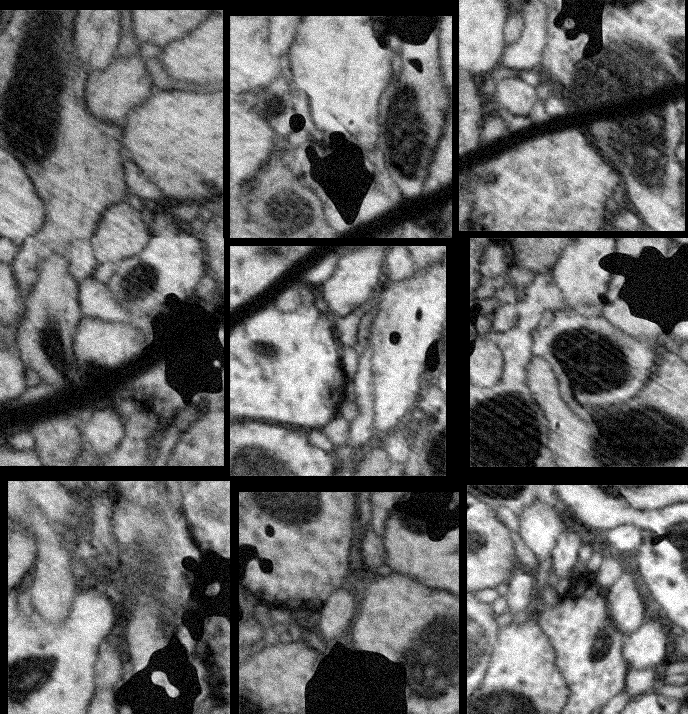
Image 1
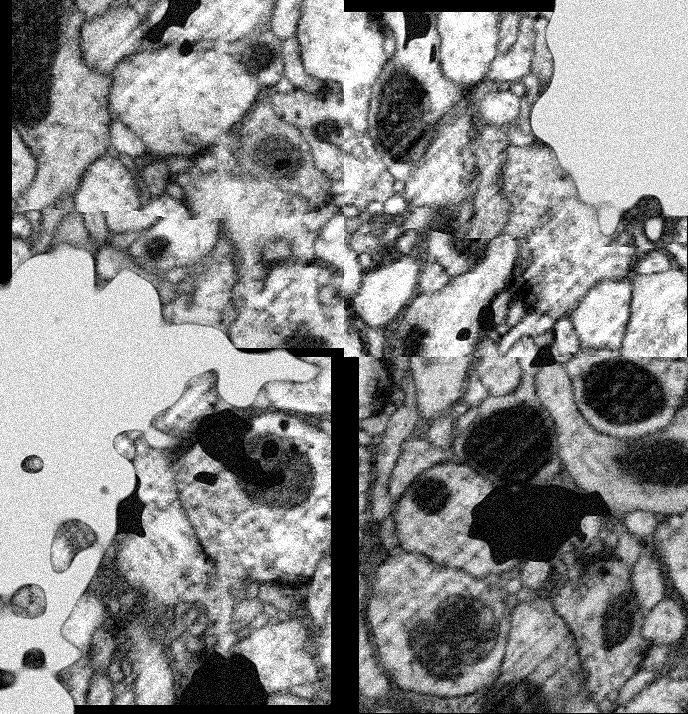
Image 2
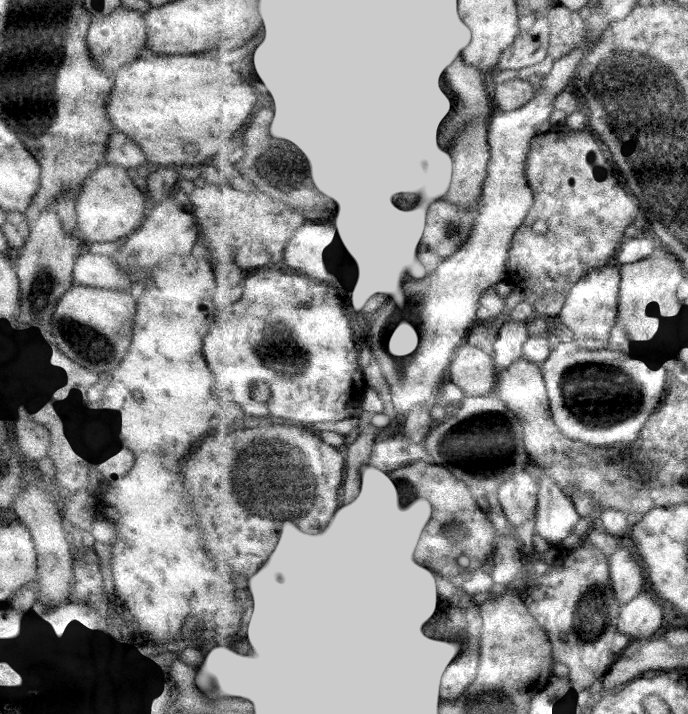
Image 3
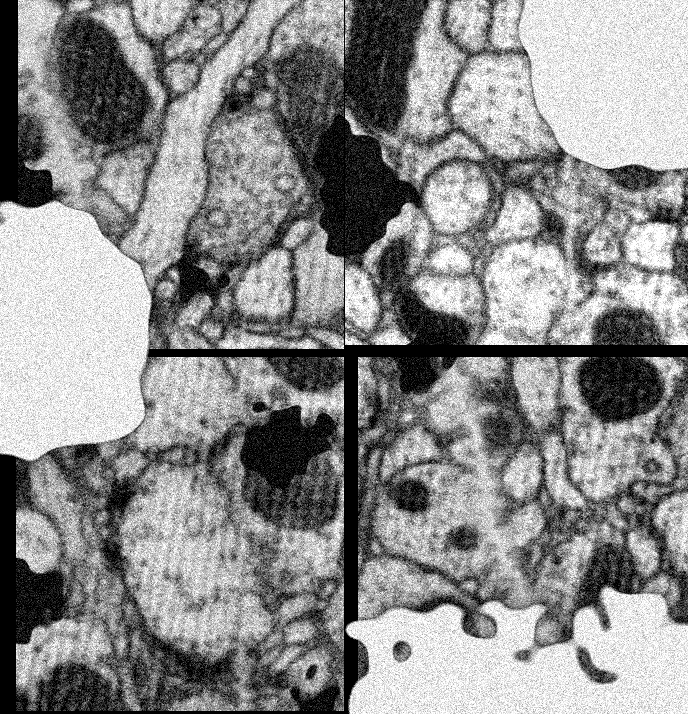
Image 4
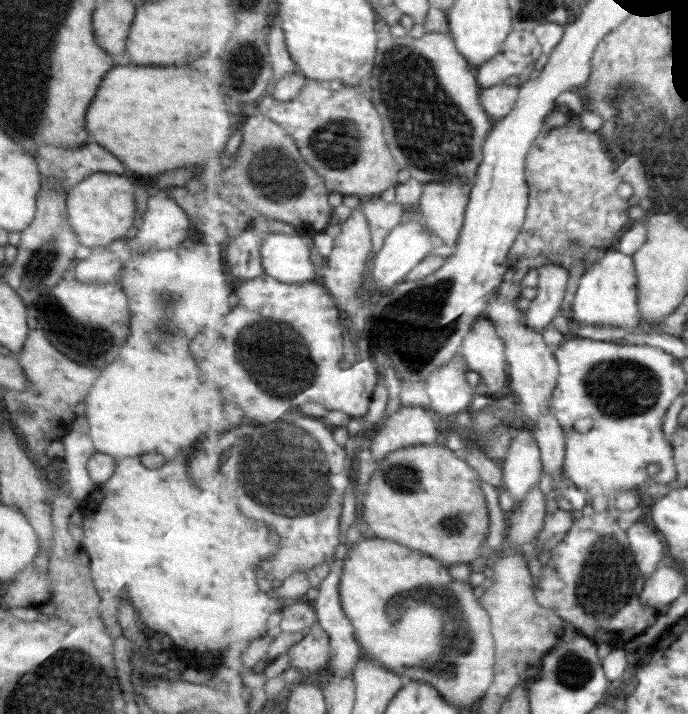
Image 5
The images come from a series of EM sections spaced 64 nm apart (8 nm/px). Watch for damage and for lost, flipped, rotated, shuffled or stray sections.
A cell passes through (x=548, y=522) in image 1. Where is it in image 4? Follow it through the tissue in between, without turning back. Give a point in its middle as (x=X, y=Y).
(x=524, y=477)

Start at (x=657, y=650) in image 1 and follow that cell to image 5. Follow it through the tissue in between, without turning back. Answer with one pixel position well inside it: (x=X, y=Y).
(x=664, y=587)

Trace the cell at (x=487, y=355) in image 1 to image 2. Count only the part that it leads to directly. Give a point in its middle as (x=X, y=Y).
(x=500, y=371)

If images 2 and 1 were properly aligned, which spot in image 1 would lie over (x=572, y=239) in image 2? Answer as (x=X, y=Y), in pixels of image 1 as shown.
(x=565, y=190)

